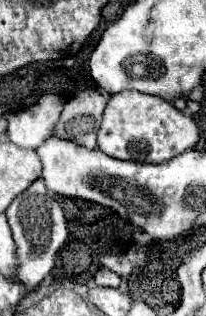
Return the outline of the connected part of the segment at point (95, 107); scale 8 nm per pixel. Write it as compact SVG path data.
M105 90L79 92L65 104L61 118L53 130L53 136L79 142L89 150L97 148L95 138L101 126L101 112L105 110L109 96L111 94L107 94Z

